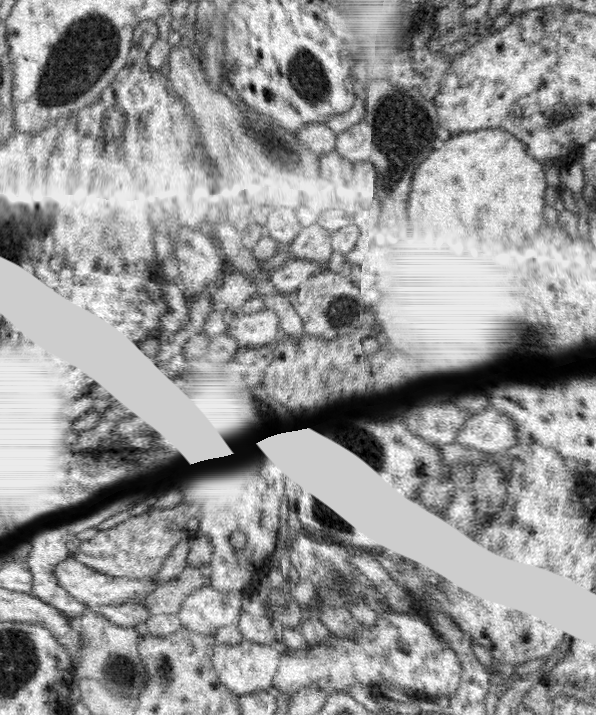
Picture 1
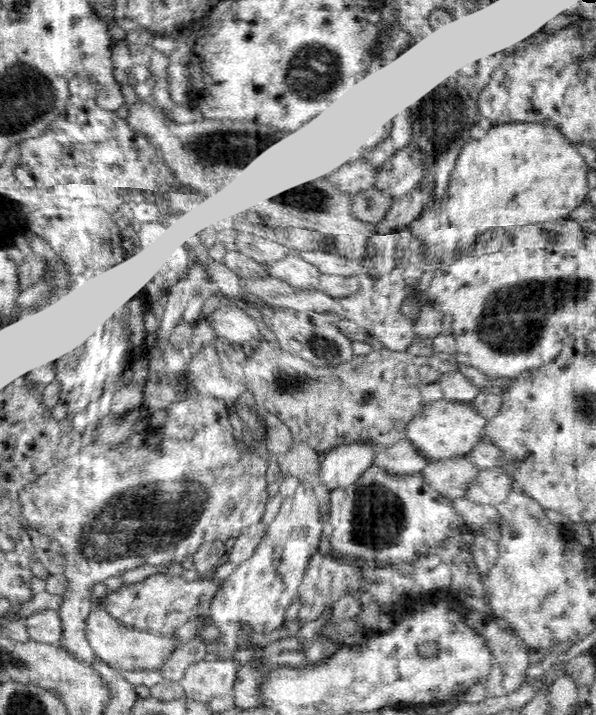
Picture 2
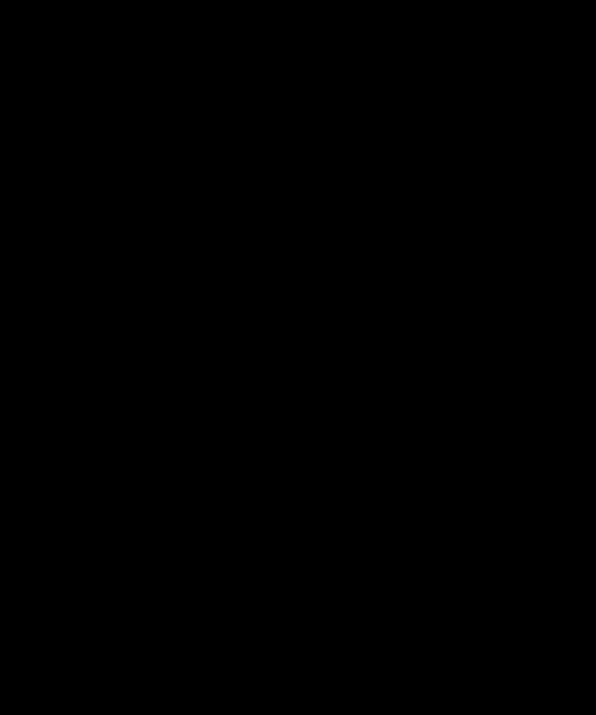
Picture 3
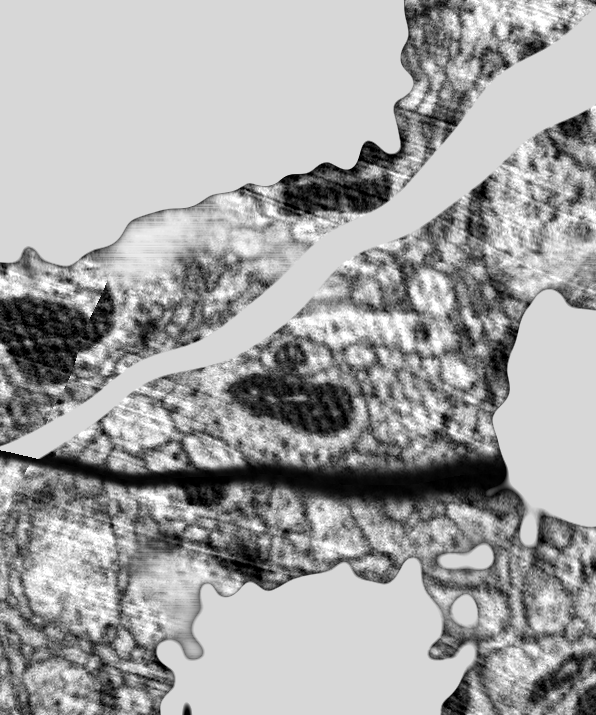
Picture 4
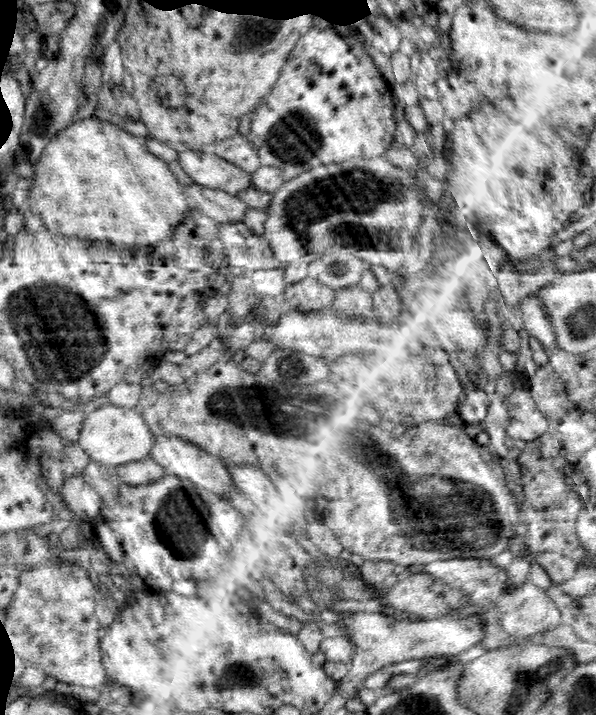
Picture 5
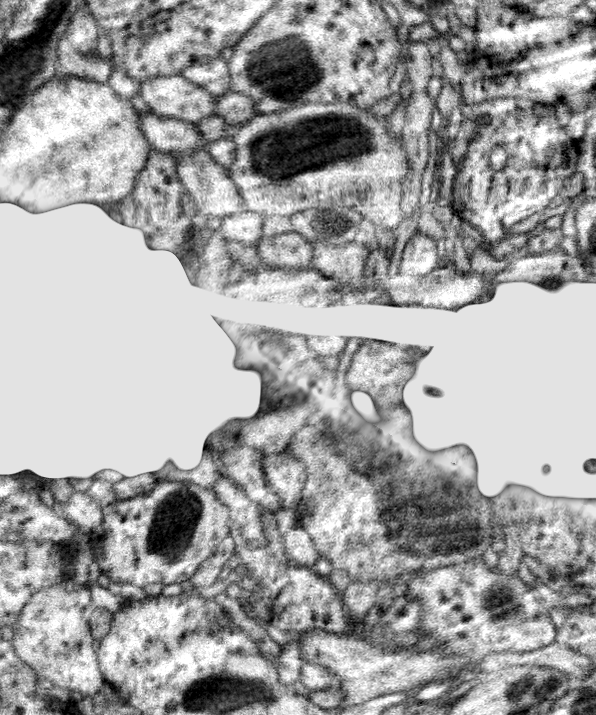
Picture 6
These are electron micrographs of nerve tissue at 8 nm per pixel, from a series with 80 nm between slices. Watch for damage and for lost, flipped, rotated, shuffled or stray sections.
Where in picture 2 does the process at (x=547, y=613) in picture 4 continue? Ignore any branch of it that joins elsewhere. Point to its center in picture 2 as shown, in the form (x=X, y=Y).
(x=43, y=627)

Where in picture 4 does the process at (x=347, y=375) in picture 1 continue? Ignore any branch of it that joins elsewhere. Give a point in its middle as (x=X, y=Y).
(x=269, y=417)

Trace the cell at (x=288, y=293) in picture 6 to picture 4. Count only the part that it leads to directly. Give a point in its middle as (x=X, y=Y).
(x=337, y=325)

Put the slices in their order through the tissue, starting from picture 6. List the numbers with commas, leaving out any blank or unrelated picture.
6, 5, 4, 2, 1

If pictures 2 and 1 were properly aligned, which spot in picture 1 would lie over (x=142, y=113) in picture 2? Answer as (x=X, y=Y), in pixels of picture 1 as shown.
(x=186, y=72)

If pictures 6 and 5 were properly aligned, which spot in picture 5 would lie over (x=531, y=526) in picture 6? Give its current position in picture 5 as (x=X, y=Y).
(x=545, y=524)

